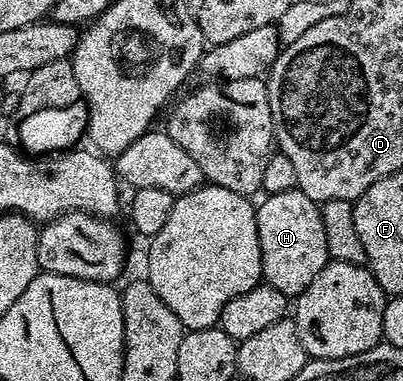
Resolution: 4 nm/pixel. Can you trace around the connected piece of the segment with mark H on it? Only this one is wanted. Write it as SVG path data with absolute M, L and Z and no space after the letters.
M285 190L281 194L264 195L255 209L257 218L257 238L261 246L263 280L269 286L281 290L289 298L294 298L321 274L329 262L325 246L325 226L321 226L320 205L300 190Z

